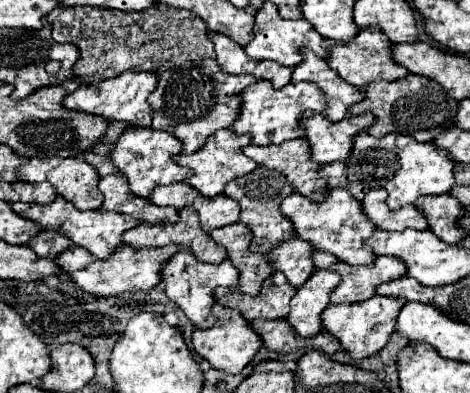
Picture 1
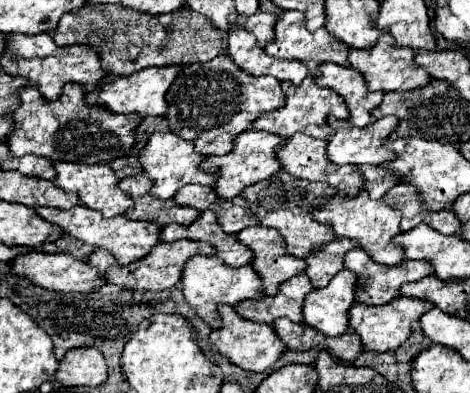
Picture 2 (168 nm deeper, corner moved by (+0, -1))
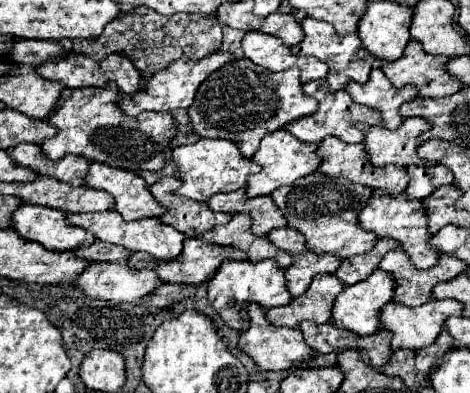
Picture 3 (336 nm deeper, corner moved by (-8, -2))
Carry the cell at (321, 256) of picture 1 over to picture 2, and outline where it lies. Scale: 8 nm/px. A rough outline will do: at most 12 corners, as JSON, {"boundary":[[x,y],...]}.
{"boundary":[[360,248],[344,256],[356,274],[354,298],[386,304],[404,282],[432,274],[428,262],[400,266],[372,262]]}

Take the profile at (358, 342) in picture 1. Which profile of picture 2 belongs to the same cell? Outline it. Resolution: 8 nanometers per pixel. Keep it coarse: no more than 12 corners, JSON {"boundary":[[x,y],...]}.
{"boundary":[[398,296],[354,304],[348,328],[364,350],[390,352],[432,302]]}

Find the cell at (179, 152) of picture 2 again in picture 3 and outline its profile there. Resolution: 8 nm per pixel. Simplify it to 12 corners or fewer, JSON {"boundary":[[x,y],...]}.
{"boundary":[[200,139],[172,151],[182,187],[208,201],[246,187],[260,165],[228,139]]}

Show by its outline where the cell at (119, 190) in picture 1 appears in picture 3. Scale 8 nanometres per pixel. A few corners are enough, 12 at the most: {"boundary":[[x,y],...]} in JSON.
{"boundary":[[164,177],[150,191],[168,209],[162,221],[198,237],[232,219],[208,203],[176,195],[180,179]]}

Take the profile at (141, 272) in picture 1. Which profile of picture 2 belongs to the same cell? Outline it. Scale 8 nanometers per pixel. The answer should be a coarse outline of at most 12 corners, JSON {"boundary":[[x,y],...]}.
{"boundary":[[160,242],[152,254],[120,266],[108,250],[92,262],[108,284],[126,290],[176,286],[182,266],[196,254],[212,256],[210,244]]}

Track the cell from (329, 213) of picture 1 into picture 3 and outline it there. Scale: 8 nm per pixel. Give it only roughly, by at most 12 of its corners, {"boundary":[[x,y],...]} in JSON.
{"boundary":[[376,193],[360,225],[402,243],[418,269],[434,267],[422,201]]}

